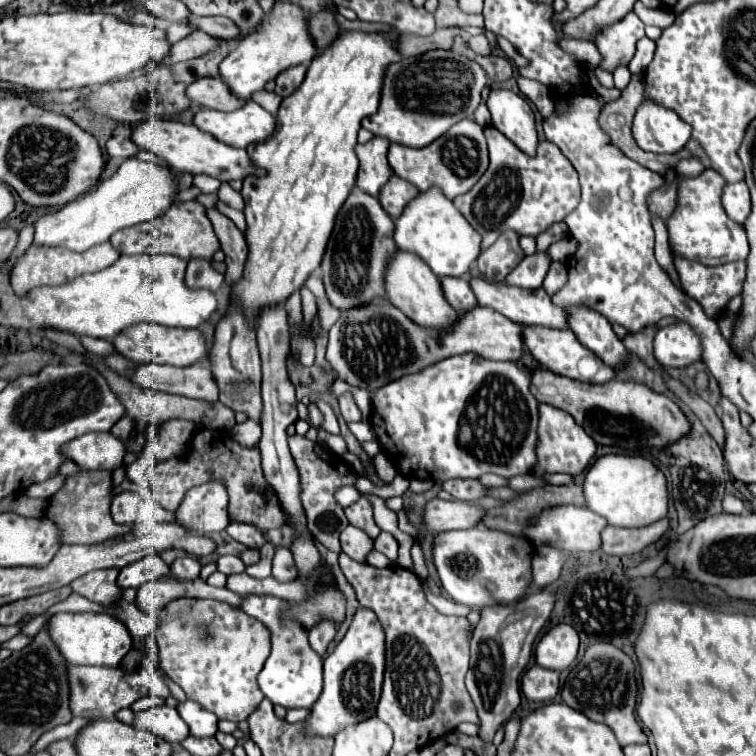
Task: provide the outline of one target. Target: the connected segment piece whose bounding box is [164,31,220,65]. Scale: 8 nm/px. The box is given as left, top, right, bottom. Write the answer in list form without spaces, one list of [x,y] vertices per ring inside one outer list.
[[[192,31],[188,37],[184,37],[182,41],[178,41],[170,49],[170,57],[164,61],[164,65],[188,61],[188,59],[194,59],[194,57],[202,57],[202,55],[210,53],[214,47],[218,47],[218,43],[220,43],[218,39],[208,37],[202,31]]]

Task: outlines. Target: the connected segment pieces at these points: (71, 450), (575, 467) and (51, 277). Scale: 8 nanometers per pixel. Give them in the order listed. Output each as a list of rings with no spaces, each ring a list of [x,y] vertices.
[[[88,433],[62,445],[62,455],[88,471],[114,471],[122,465],[126,447],[124,441],[114,437],[112,433]]]
[[[540,405],[538,445],[536,445],[538,465],[534,469],[536,477],[542,477],[546,473],[578,475],[588,467],[594,453],[596,453],[596,441],[590,439],[590,435],[582,427],[578,427],[578,423],[566,411],[550,405]]]
[[[108,241],[102,245],[96,245],[88,251],[82,251],[82,253],[68,251],[68,249],[50,249],[50,247],[42,247],[42,245],[32,243],[26,249],[26,253],[14,261],[12,271],[10,271],[10,281],[12,281],[12,287],[18,295],[26,295],[30,289],[34,289],[38,285],[62,285],[62,283],[72,281],[80,273],[94,273],[94,271],[106,269],[118,257],[120,255],[112,249],[112,245]]]

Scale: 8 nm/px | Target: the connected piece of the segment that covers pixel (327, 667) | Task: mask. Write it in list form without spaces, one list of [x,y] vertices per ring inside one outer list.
[[[360,607],[352,619],[352,625],[344,639],[336,645],[332,655],[324,659],[324,691],[320,699],[312,705],[312,713],[306,719],[308,723],[308,733],[310,735],[336,735],[348,725],[360,723],[364,719],[370,719],[376,715],[376,705],[380,699],[382,691],[382,677],[384,677],[384,667],[386,667],[386,645],[384,645],[384,629],[382,623],[378,621],[376,613],[372,609]]]

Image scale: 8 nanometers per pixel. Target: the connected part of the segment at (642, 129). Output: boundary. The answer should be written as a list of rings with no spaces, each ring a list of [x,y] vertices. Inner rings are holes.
[[[642,101],[634,113],[632,133],[640,149],[676,153],[688,143],[692,129],[672,109],[654,105],[654,101]]]

